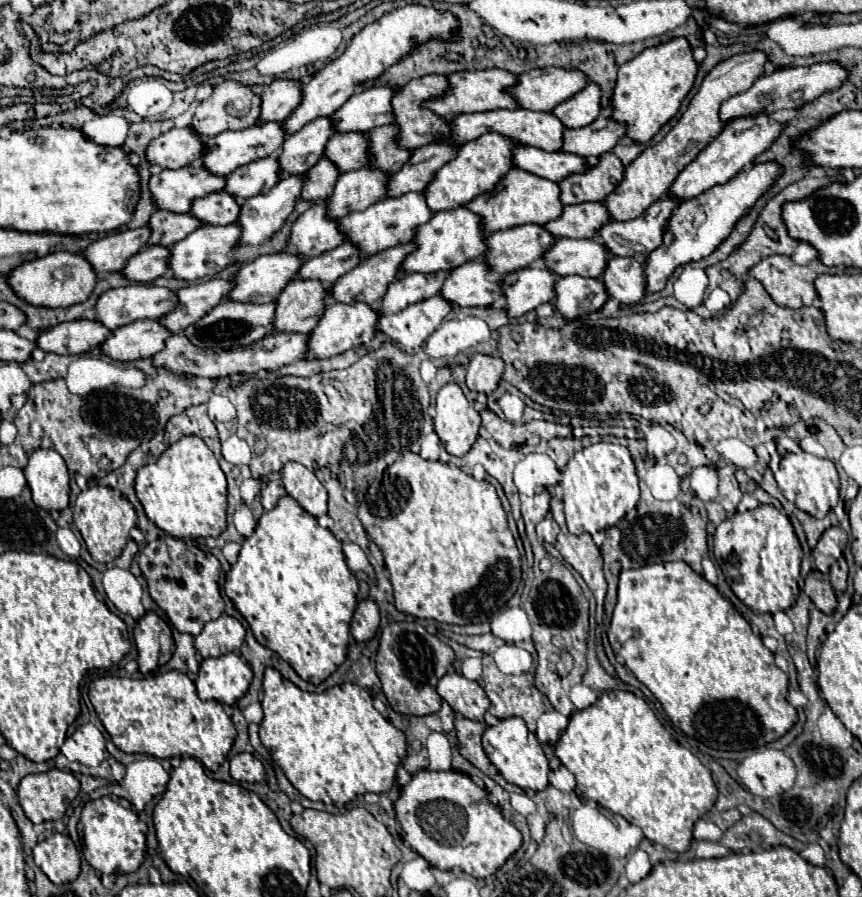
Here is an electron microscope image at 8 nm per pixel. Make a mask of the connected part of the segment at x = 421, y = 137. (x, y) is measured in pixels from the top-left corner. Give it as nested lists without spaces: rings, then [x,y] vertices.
[[[424,75],[424,77],[420,77],[420,79],[408,81],[404,87],[400,87],[400,89],[394,93],[394,97],[392,97],[392,111],[394,111],[396,125],[398,125],[398,137],[396,137],[398,147],[418,149],[418,147],[424,147],[424,145],[432,143],[438,135],[450,131],[448,121],[446,121],[444,117],[438,117],[436,113],[432,113],[432,111],[420,107],[420,103],[422,103],[424,99],[444,93],[446,85],[448,85],[448,81],[446,81],[444,75]]]

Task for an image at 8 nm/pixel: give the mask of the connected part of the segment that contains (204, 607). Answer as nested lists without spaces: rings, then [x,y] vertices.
[[[162,537],[150,541],[138,555],[138,565],[148,583],[148,593],[156,605],[168,615],[170,623],[188,635],[200,635],[204,623],[218,619],[224,611],[224,599],[220,595],[220,561],[212,553],[200,553],[188,547],[182,539]]]

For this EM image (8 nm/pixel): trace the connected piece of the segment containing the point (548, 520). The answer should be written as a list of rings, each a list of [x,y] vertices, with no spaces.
[[[548,513],[545,519],[536,525],[536,533],[538,539],[543,539],[545,543],[555,544],[560,527],[552,518],[551,513]]]

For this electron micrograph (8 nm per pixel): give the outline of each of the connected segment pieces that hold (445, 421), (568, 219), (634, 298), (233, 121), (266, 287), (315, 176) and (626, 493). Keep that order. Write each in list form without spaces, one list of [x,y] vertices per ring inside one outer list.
[[[456,383],[444,385],[436,397],[434,417],[434,431],[444,443],[444,449],[456,457],[466,455],[478,437],[480,425],[480,415],[468,403],[462,389]]]
[[[578,203],[576,207],[564,205],[560,219],[552,219],[544,229],[554,237],[568,239],[592,239],[598,235],[600,225],[608,223],[610,217],[602,203]]]
[[[612,257],[598,279],[608,287],[608,297],[622,305],[636,305],[646,295],[642,263],[632,257]]]
[[[224,81],[214,87],[214,93],[210,99],[200,101],[196,107],[196,113],[190,121],[190,127],[202,137],[214,137],[222,131],[236,131],[236,129],[246,129],[252,127],[258,119],[258,109],[260,109],[260,97],[252,91],[252,87],[246,87],[236,81]]]
[[[296,253],[262,255],[252,263],[246,263],[232,277],[232,291],[228,299],[240,303],[270,303],[284,285],[298,273],[302,259]]]
[[[320,159],[320,163],[316,163],[316,167],[312,167],[312,171],[306,171],[304,175],[308,175],[308,183],[304,183],[304,191],[300,191],[300,199],[314,203],[326,199],[332,193],[336,179],[340,177],[334,163],[330,163],[328,159]]]
[[[600,441],[576,451],[562,469],[560,487],[564,491],[562,501],[564,501],[566,525],[572,535],[582,533],[594,535],[596,531],[604,531],[606,527],[612,526],[626,529],[636,520],[635,518],[628,521],[626,518],[631,510],[636,509],[640,489],[638,489],[636,467],[632,465],[630,451],[624,445]]]

